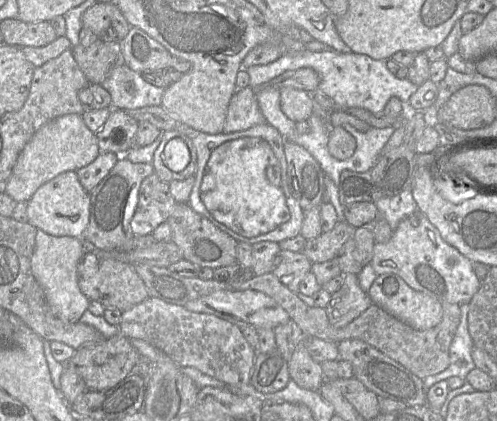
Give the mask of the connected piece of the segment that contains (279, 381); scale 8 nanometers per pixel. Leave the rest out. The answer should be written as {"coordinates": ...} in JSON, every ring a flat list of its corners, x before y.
{"coordinates":[[279,350,257,353,251,372,251,384,262,393,284,389,290,380,288,363]]}

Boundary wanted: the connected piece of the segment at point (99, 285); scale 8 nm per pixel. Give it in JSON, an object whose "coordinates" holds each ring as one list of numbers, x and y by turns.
{"coordinates":[[101,258,96,273,88,278,79,278,82,293,91,301,100,302,107,308,126,311,143,302,149,297,146,286,134,267,113,258]]}

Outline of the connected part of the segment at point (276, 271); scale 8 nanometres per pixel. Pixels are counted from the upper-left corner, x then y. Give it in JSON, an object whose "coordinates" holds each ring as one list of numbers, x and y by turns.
{"coordinates":[[280,250,281,262,274,267,272,273,290,291,297,293,304,276,311,271,312,262,303,252]]}

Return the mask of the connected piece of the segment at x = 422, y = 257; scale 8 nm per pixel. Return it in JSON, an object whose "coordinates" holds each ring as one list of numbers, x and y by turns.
{"coordinates":[[420,210,401,220,388,242,375,241,370,264,377,275,396,274,412,289,440,302,469,304,481,283,472,269,472,262,445,242,439,230]]}

